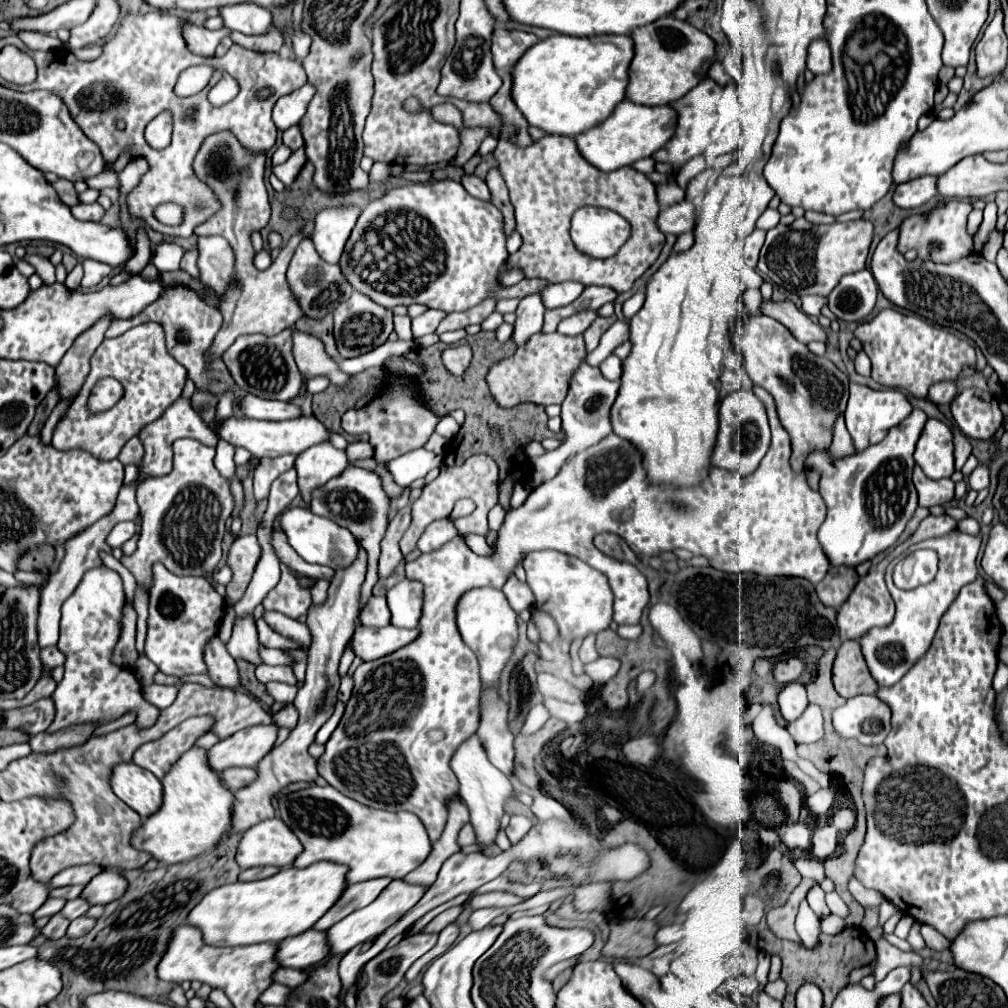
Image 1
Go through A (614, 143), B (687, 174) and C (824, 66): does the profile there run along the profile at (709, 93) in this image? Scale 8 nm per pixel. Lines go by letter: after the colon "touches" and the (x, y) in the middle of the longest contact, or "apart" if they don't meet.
A: touches (674, 130)
B: touches (684, 163)
C: apart

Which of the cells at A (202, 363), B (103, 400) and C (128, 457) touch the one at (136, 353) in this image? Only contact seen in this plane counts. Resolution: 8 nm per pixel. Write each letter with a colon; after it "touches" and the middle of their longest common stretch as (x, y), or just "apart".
A: touches (165, 341)
B: touches (114, 404)
C: touches (124, 445)

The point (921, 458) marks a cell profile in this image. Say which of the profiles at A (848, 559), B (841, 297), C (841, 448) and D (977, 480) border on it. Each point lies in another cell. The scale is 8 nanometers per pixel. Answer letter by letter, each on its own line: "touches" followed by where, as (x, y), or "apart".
A: touches (917, 441)
B: apart
C: apart
D: apart

